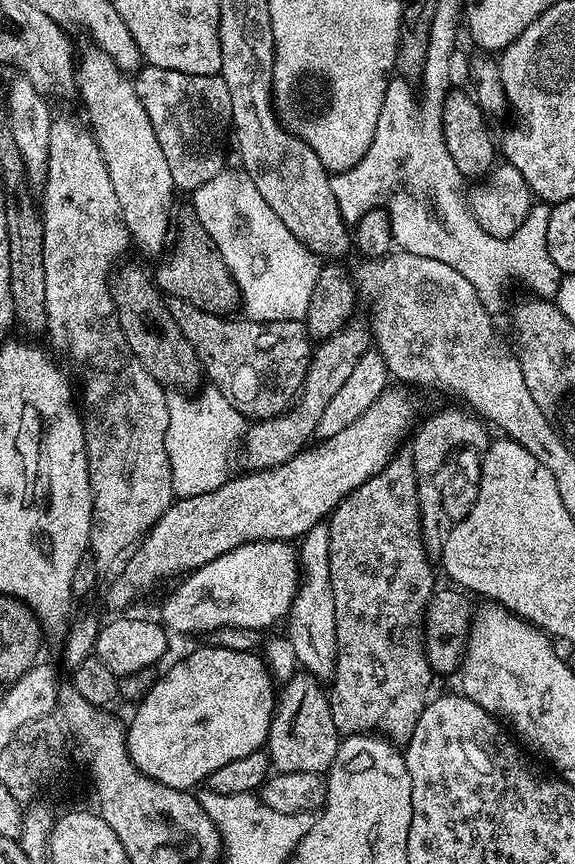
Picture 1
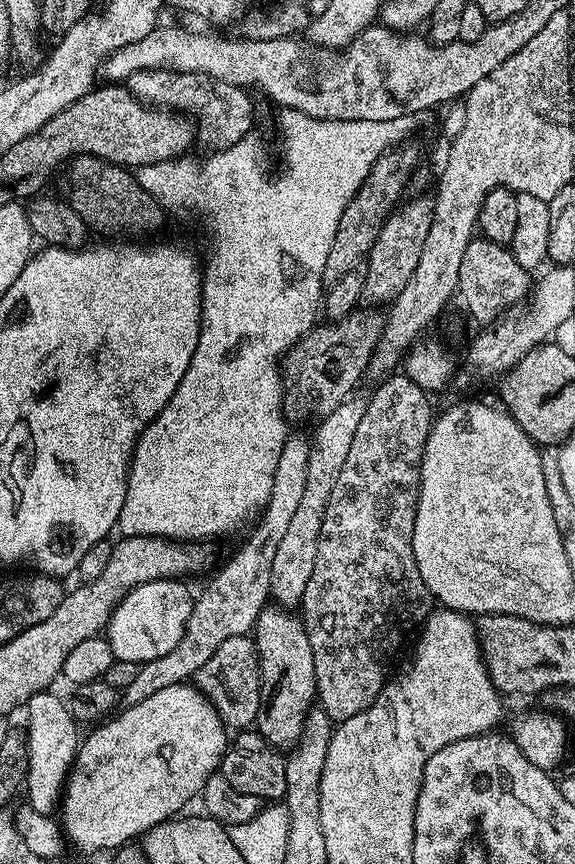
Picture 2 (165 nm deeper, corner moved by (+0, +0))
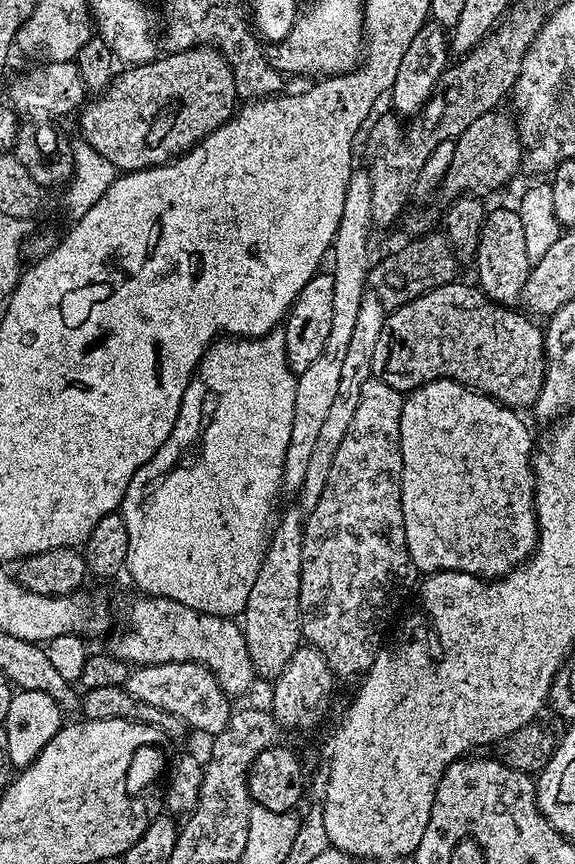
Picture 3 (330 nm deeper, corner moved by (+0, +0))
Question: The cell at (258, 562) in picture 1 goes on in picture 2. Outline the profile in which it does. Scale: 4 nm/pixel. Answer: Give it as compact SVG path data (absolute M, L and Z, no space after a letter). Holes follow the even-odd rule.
M179 579L146 582L130 590L130 594L118 602L106 627L106 639L115 659L142 665L162 658L162 654L170 654L170 650L178 646L184 637L194 599L184 584L187 583Z

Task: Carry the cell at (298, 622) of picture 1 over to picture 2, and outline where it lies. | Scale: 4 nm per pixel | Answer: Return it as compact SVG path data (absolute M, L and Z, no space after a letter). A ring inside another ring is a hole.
M353 394L347 400L343 400L330 415L323 417L316 428L316 433L310 436L310 450L308 460L308 475L304 493L297 505L293 517L289 521L287 531L283 534L278 544L275 557L270 569L270 598L279 606L290 610L301 605L303 601L306 585L310 580L311 571L314 570L315 555L318 554L318 538L321 537L322 518L325 517L326 505L330 500L330 493L334 482L341 473L342 465L346 462L346 457L350 454L351 443L354 442L354 433L358 431L358 422L362 422L362 414L366 414L367 399L360 394Z

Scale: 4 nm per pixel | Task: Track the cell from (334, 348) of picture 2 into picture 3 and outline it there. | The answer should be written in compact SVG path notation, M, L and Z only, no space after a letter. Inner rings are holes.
M425 234L409 239L405 248L397 250L393 256L371 265L368 283L371 291L382 302L385 310L400 308L406 302L414 302L422 294L434 290L438 286L446 286L457 279L456 264L458 257L447 236L443 234Z

